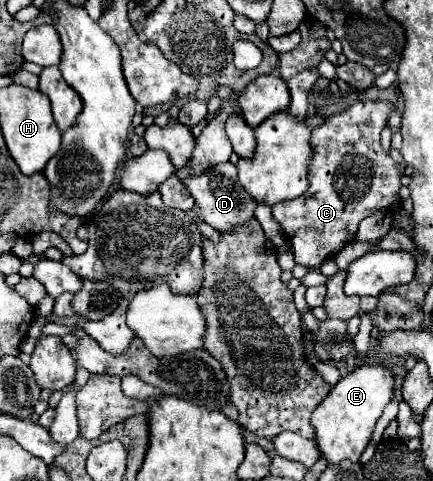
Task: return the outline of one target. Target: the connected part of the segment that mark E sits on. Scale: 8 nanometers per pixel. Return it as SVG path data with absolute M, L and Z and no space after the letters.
M382 365L356 367L350 375L340 379L336 387L332 387L328 397L312 413L314 441L318 445L320 457L324 457L328 465L338 465L344 459L356 463L360 459L360 455L370 443L370 435L378 417L382 415L384 407L392 401L392 389L392 371Z

